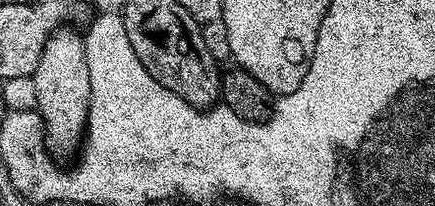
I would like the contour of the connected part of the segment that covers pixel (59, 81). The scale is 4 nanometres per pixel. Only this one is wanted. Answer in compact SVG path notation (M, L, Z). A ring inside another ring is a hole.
M63 25L54 32L54 36L44 45L44 53L36 65L33 73L36 93L34 102L36 110L42 117L44 139L51 152L66 155L69 151L77 152L86 134L88 109L90 108L90 82L88 81L88 61L86 60L86 44L83 36L74 31L69 31L69 26Z

